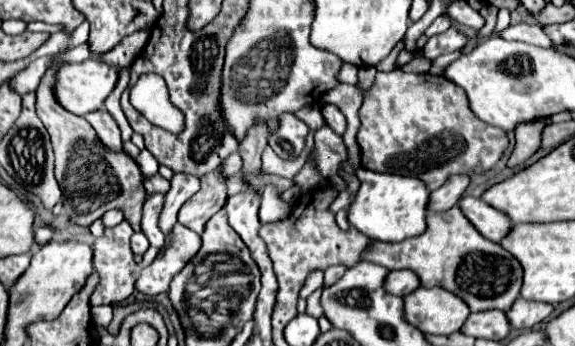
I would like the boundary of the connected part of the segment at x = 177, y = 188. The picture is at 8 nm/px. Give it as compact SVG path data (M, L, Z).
M175 173L171 177L171 189L165 195L165 209L161 213L161 231L169 233L173 229L173 225L177 223L177 213L181 209L181 205L193 197L201 187L199 177L195 175L187 175L187 173Z

